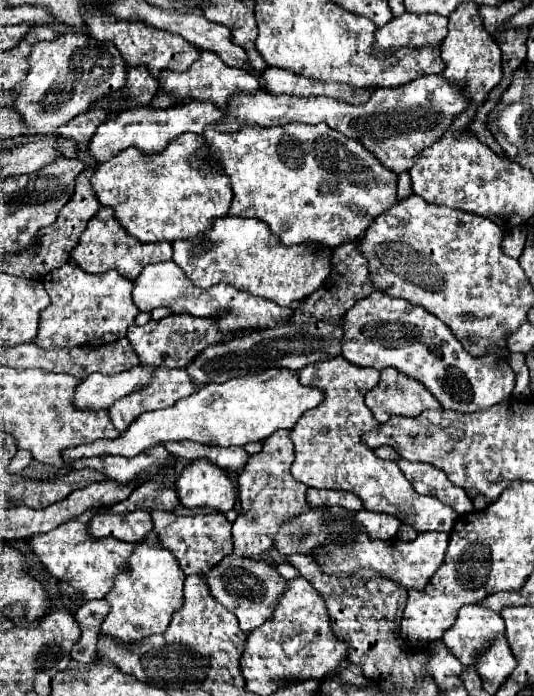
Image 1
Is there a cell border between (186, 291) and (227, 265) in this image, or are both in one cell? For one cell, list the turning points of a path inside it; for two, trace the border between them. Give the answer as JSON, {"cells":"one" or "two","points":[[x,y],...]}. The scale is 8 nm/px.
{"cells":"two","points":[[172,260],[176,263],[176,266],[183,270],[183,273],[193,282],[195,287],[207,290],[218,284],[227,284],[254,295]]}

